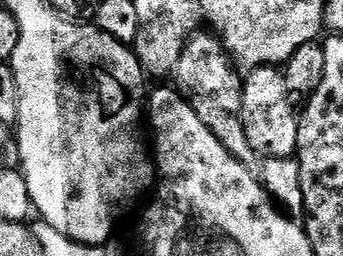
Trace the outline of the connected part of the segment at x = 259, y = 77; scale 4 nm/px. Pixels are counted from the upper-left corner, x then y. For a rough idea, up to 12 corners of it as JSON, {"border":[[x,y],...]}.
{"border":[[280,67],[244,77],[243,131],[261,158],[296,157],[299,112]]}

